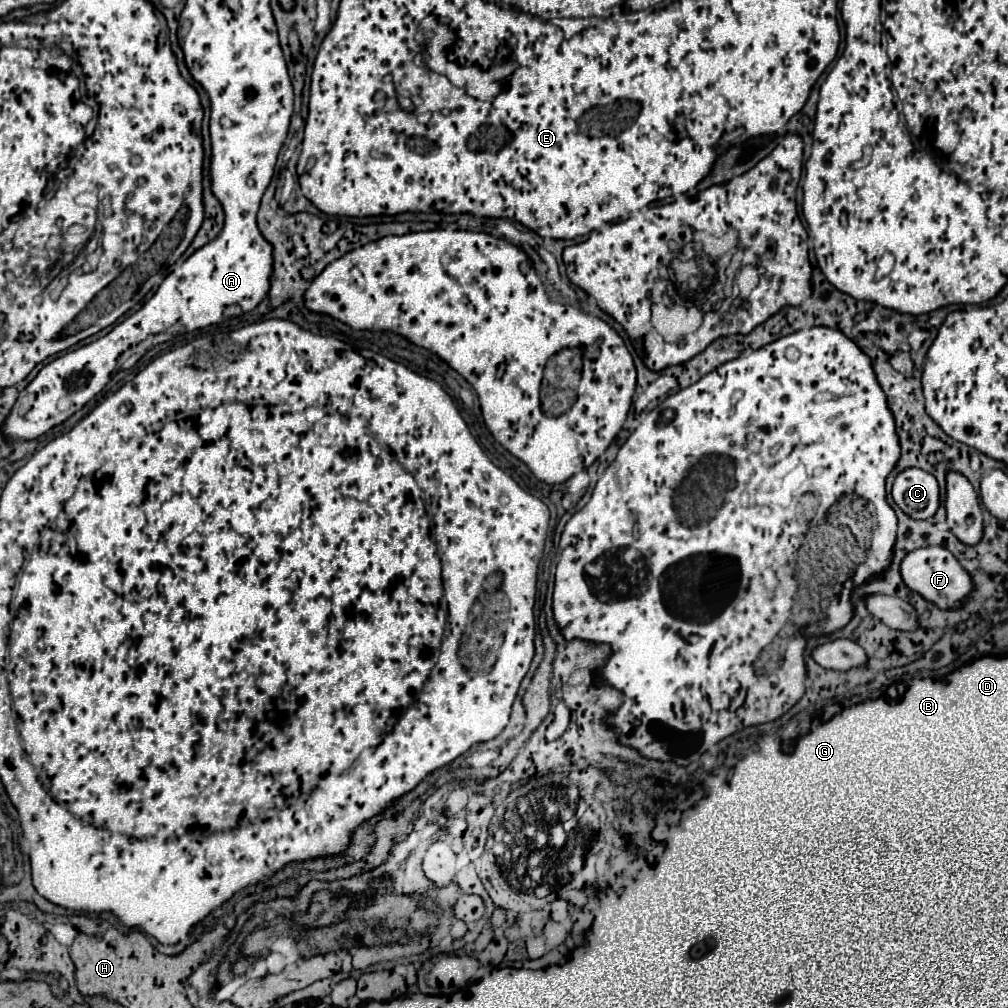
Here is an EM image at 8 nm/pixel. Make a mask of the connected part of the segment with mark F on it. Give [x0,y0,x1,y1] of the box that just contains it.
[900,546,974,610]

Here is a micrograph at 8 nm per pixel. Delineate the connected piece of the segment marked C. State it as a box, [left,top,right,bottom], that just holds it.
[892,468,940,520]

